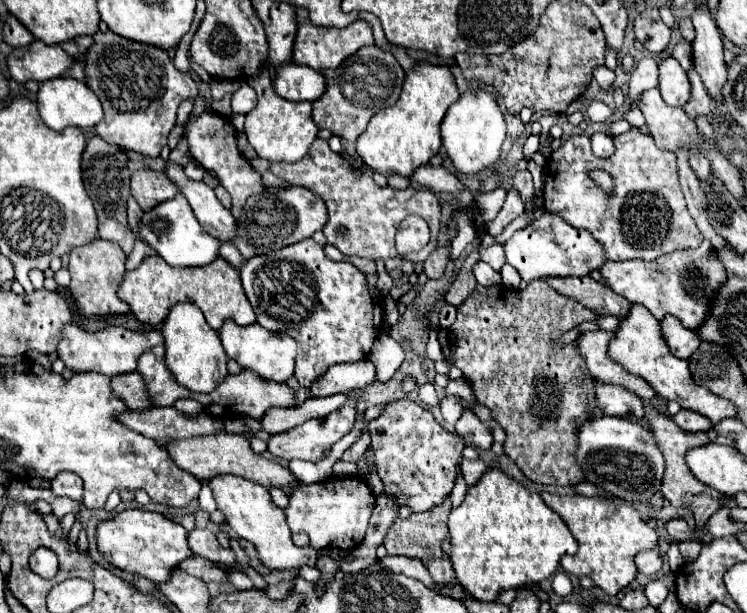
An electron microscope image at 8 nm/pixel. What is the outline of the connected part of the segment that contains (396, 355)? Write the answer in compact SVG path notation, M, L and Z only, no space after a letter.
M382 332L374 340L374 346L372 346L368 358L376 366L376 382L384 382L384 380L390 380L396 374L396 370L400 368L400 364L404 360L404 350L400 348L400 344L394 338L390 338L388 334Z

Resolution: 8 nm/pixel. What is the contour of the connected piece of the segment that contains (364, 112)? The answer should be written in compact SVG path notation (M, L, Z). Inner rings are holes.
M364 46L356 54L348 56L338 70L322 74L326 76L326 92L312 102L312 116L320 128L332 130L332 134L346 142L356 142L376 112L396 104L406 76L398 60L378 46Z

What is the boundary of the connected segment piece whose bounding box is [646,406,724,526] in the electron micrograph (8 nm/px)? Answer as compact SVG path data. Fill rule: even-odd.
M646 406L646 418L648 418L648 422L650 422L650 428L652 428L654 436L658 438L658 446L660 446L660 450L662 450L662 454L664 454L664 460L666 460L666 472L664 472L664 478L662 478L662 494L664 494L664 498L668 498L668 500L672 502L672 506L676 506L676 508L680 508L680 506L692 508L694 518L696 518L696 524L702 526L716 510L724 508L722 502L720 502L720 500L724 498L724 494L720 494L720 492L712 490L710 486L702 484L702 482L690 472L690 468L688 468L688 464L686 464L686 452L692 450L692 448L696 448L696 446L708 444L708 442L710 442L708 434L706 434L706 432L686 432L686 430L678 428L678 426L672 422L670 416L658 414L658 410L652 408L652 406Z

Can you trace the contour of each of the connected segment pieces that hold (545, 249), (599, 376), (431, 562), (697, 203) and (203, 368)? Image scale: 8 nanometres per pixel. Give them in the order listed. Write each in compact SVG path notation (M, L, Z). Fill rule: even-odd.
M544 212L544 216L534 222L534 230L516 232L504 244L504 250L506 262L520 272L524 282L532 282L544 276L588 276L606 262L604 248L600 248L600 242L594 240L588 230L576 230L560 216L552 216L550 212Z
M598 330L598 332L584 332L576 340L580 354L586 360L586 368L592 372L592 378L596 382L624 386L628 390L634 390L644 402L654 400L656 392L644 378L628 372L626 368L622 368L618 362L614 362L608 356L608 344L610 344L612 336L614 336L614 332Z
M446 498L440 506L434 506L426 512L418 512L418 514L412 514L410 518L398 518L386 538L384 538L384 546L388 550L390 556L410 556L410 558L420 558L424 562L424 566L428 568L430 576L440 582L440 584L450 584L450 582L456 582L456 574L452 570L452 564L448 558L442 556L442 540L444 536L448 536L448 526L446 526L446 520L448 520L448 514L452 510L452 504L450 504L450 498Z
M680 150L676 156L678 156L678 168L680 168L680 184L682 184L686 202L688 202L688 210L690 210L696 226L704 234L704 238L708 238L712 242L712 246L716 250L720 250L726 246L726 242L722 240L722 236L716 234L716 230L712 228L712 224L708 220L708 214L706 214L708 200L706 200L706 194L696 178L696 174L692 172L692 168L688 164L688 154L684 150Z
M182 302L172 306L166 322L162 324L162 334L166 338L166 366L178 384L192 392L212 392L228 376L228 356L218 332L208 326L204 314L194 304Z

